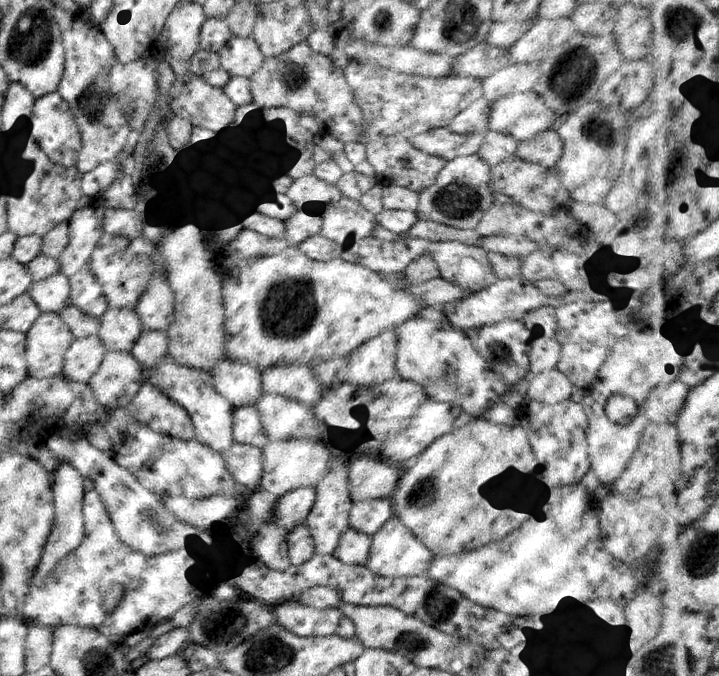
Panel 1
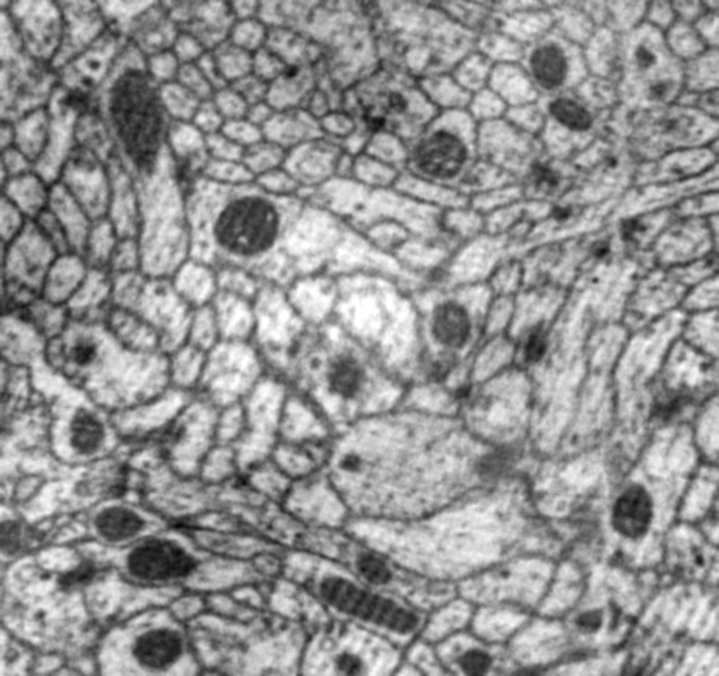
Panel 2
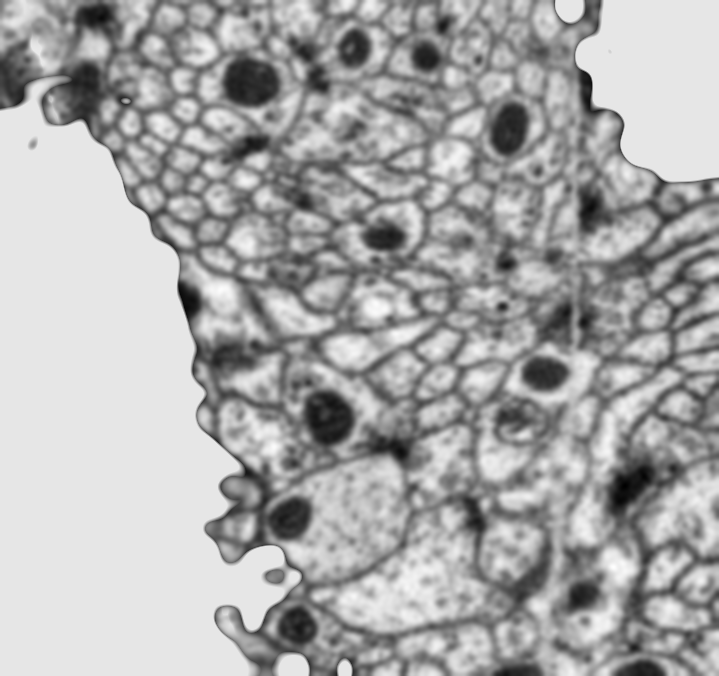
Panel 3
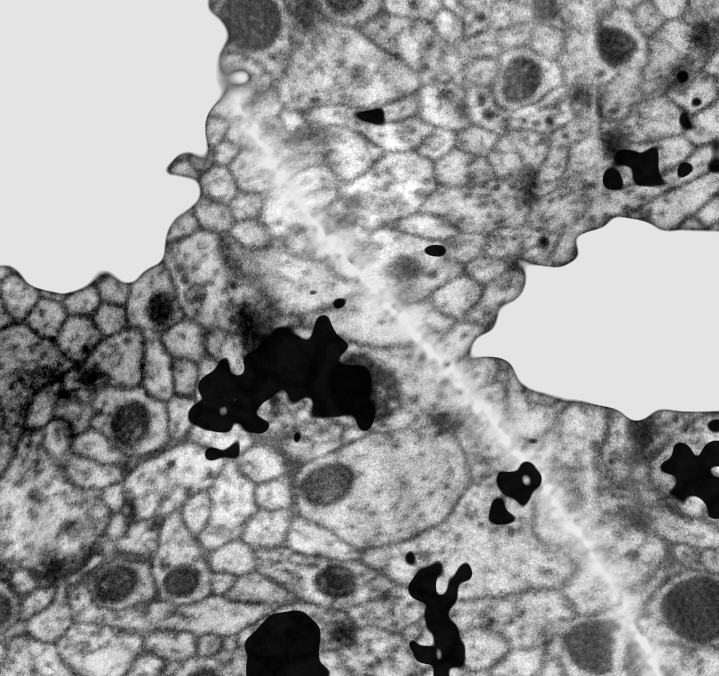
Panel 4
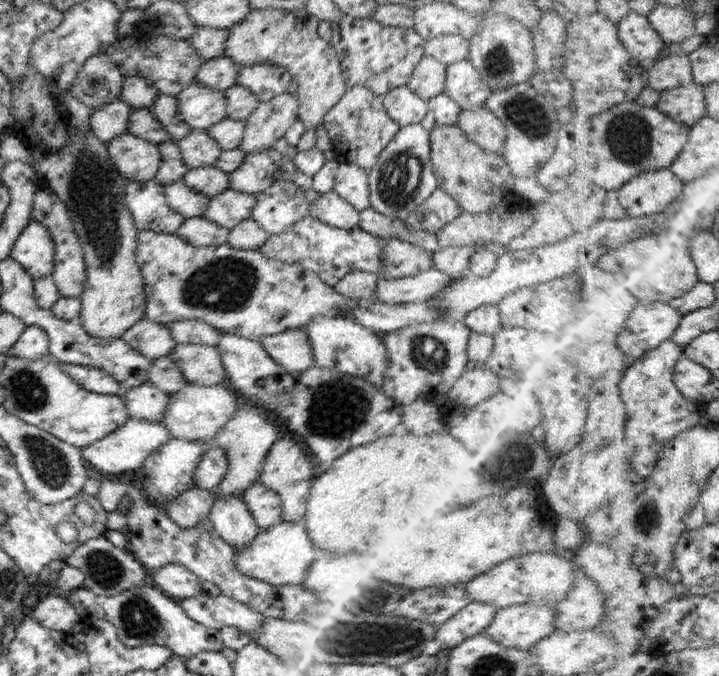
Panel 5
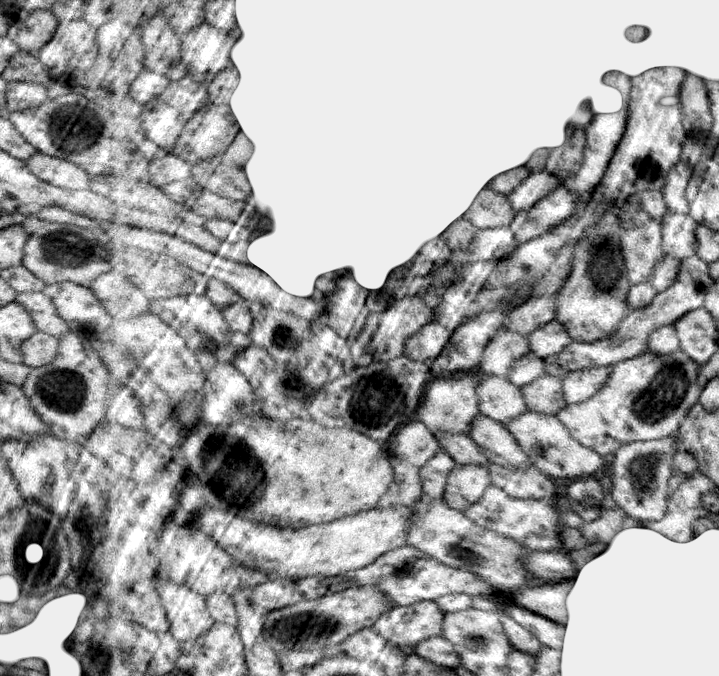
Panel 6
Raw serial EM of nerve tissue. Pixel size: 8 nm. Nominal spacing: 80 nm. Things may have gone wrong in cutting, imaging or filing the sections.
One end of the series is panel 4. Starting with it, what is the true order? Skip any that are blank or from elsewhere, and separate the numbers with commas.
4, 3, 1, 2, 5, 6

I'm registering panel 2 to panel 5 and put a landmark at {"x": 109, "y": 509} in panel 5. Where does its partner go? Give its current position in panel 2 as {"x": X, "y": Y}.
{"x": 134, "y": 469}

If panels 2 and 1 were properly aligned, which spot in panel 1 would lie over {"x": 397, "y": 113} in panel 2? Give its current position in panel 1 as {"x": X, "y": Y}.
{"x": 406, "y": 166}

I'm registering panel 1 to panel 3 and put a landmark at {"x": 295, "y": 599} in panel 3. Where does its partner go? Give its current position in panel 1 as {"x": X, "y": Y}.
{"x": 426, "y": 576}

